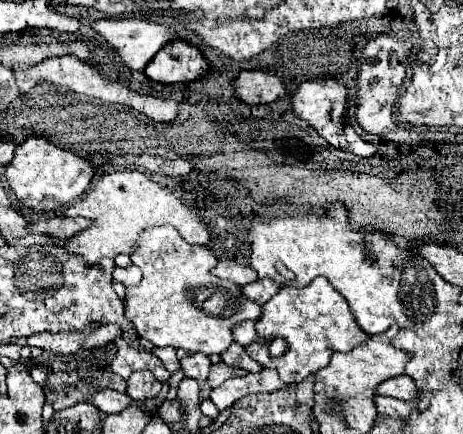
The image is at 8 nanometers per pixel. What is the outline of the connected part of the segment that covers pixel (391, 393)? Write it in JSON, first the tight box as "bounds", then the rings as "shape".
{"bounds":[376,375,418,401],"shape":[[[400,375],[400,377],[390,377],[390,379],[382,381],[382,385],[378,385],[378,389],[376,389],[376,395],[410,401],[410,399],[418,397],[418,391],[416,391],[416,385],[412,379],[408,379],[406,375]]]}

